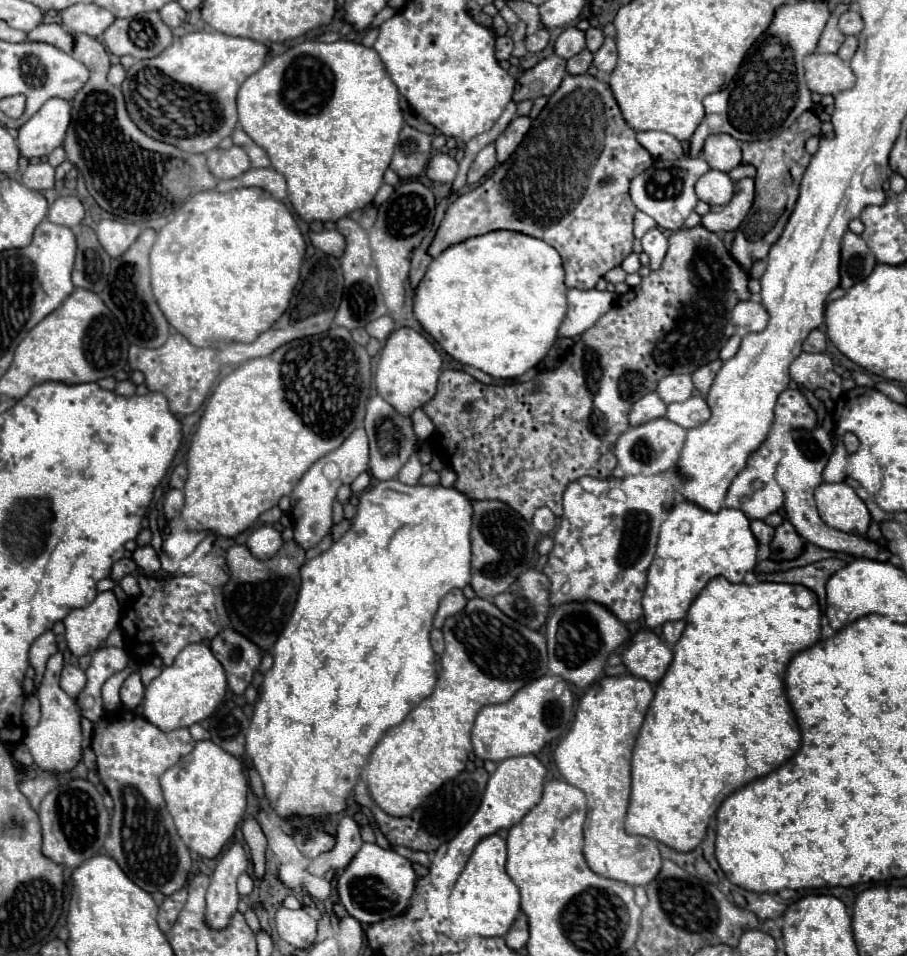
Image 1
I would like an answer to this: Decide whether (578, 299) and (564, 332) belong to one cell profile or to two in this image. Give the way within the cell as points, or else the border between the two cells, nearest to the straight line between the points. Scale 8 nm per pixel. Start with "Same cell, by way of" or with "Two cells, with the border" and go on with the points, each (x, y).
Same cell, by way of (591, 305), (566, 331)

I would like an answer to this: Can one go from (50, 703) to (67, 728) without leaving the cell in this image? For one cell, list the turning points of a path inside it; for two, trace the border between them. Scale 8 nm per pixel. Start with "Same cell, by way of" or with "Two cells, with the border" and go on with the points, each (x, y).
Same cell, by way of (61, 716)

